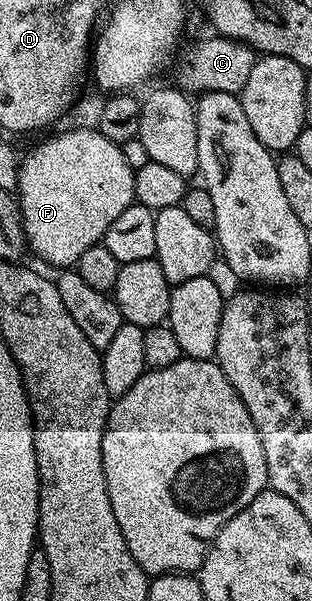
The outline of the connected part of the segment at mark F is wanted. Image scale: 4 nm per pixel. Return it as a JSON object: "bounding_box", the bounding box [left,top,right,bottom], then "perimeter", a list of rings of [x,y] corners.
{"bounding_box":[17,127,135,269],"perimeter":[[[79,127],[76,131],[63,131],[60,135],[55,135],[52,139],[47,139],[44,143],[39,143],[32,149],[31,155],[22,156],[19,166],[19,186],[17,188],[17,198],[19,201],[19,212],[23,215],[23,231],[27,234],[27,245],[30,254],[36,255],[39,259],[44,259],[47,263],[52,263],[55,269],[71,269],[78,264],[81,253],[85,253],[85,249],[92,247],[94,243],[102,240],[103,234],[109,229],[109,225],[113,225],[113,221],[117,221],[117,217],[121,217],[121,213],[125,213],[125,209],[129,209],[135,202],[135,171],[129,165],[129,161],[125,161],[123,149],[120,144],[109,141],[109,137],[105,137],[97,129],[91,131],[87,127]]]}

